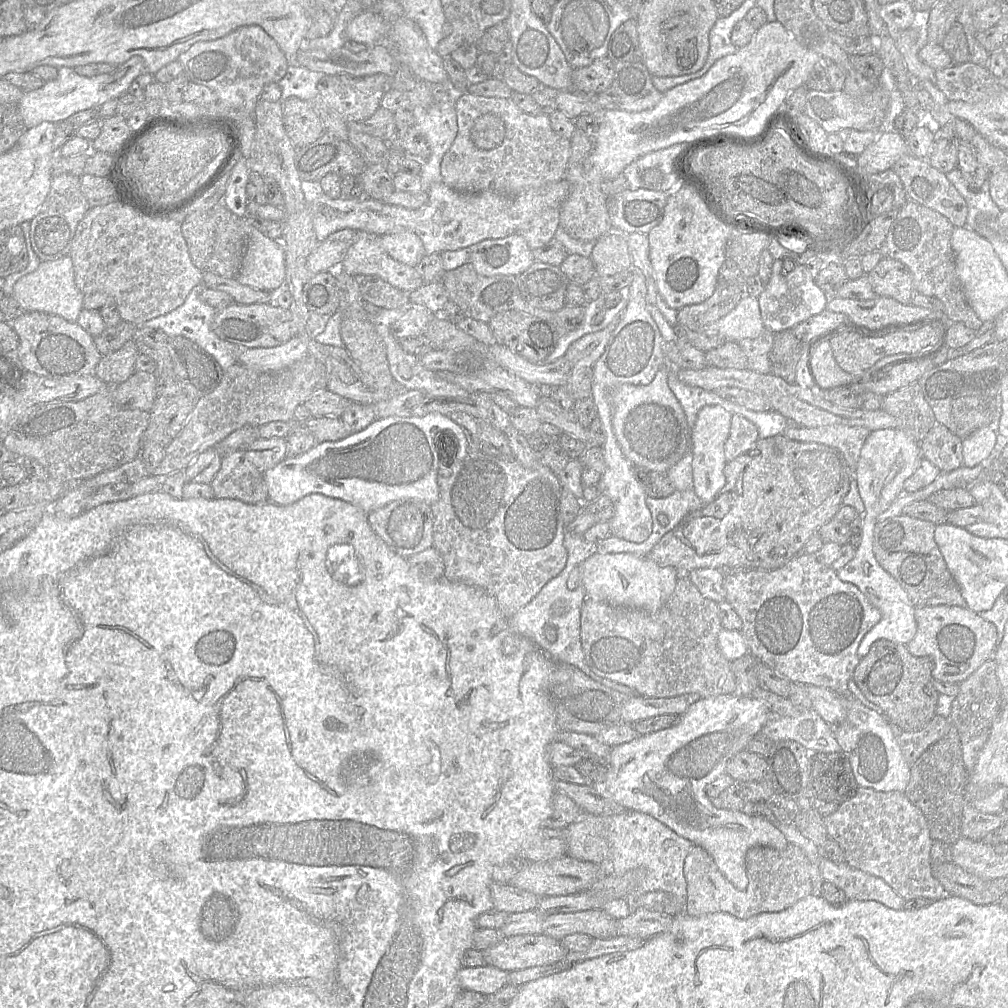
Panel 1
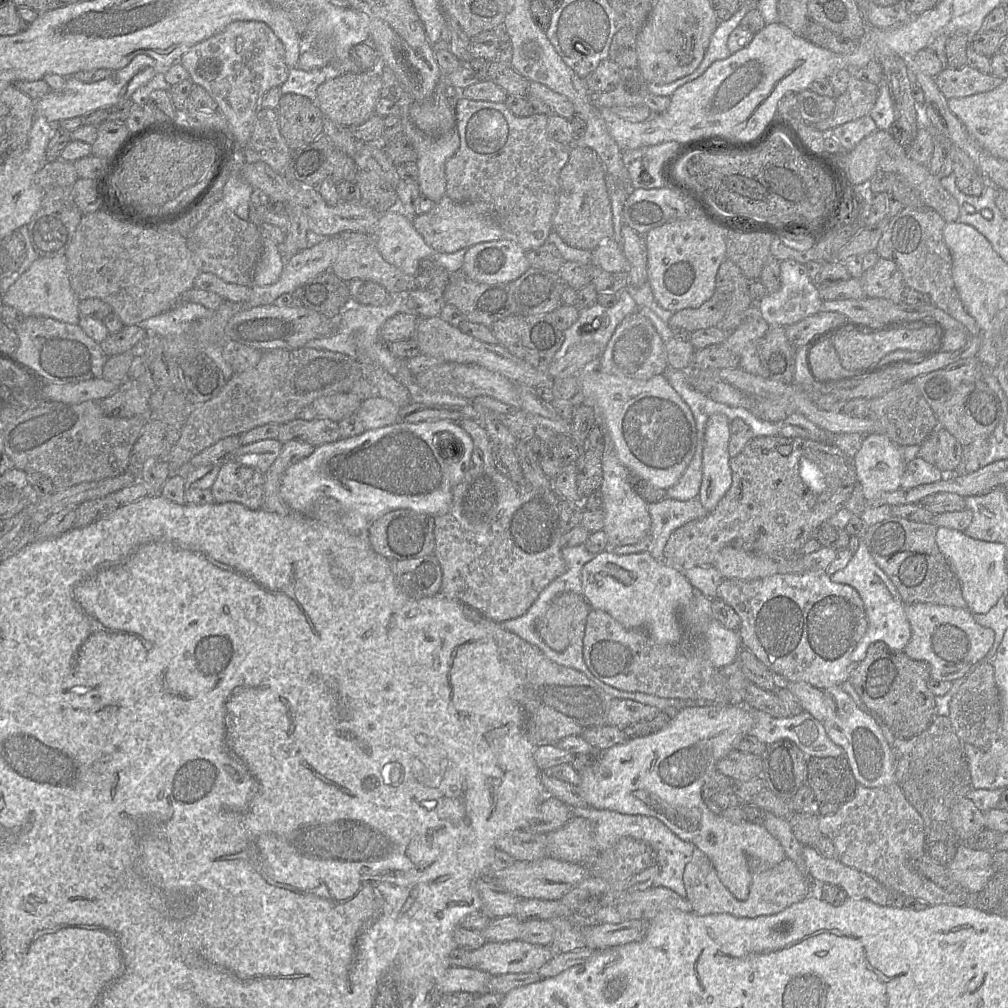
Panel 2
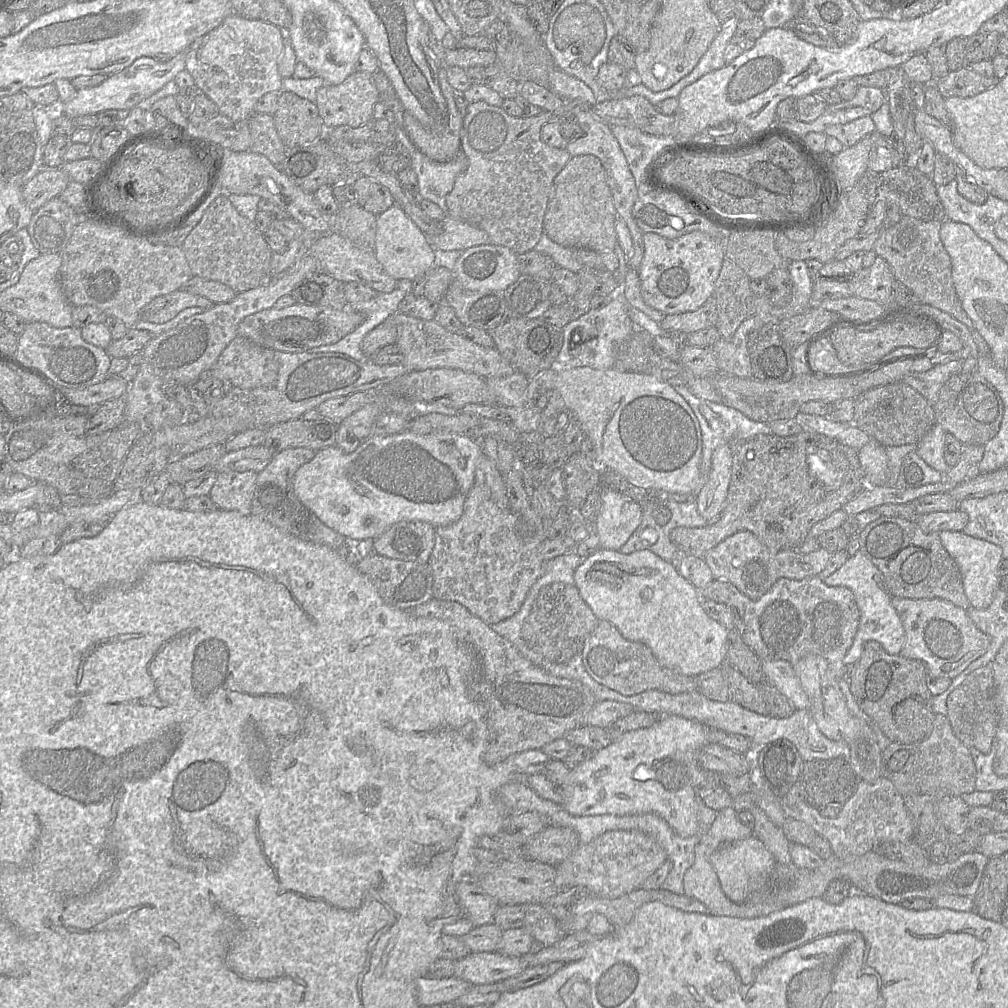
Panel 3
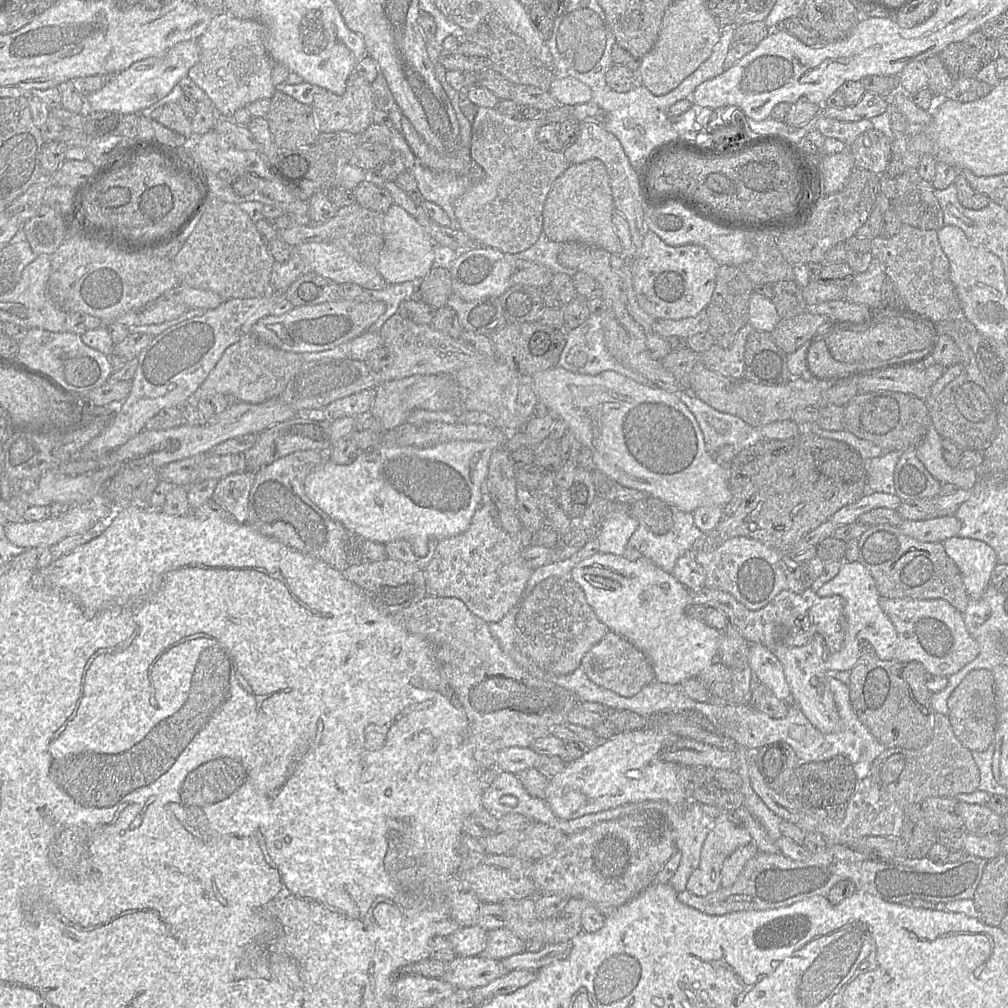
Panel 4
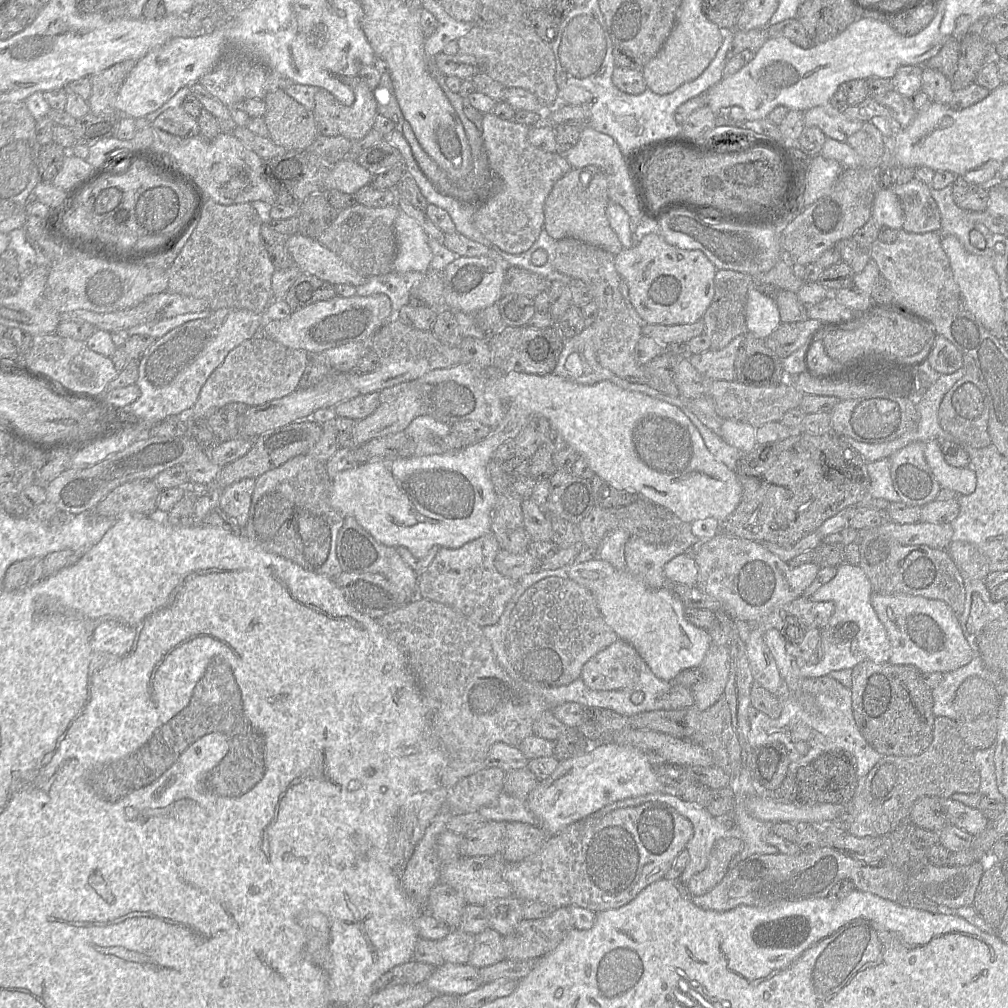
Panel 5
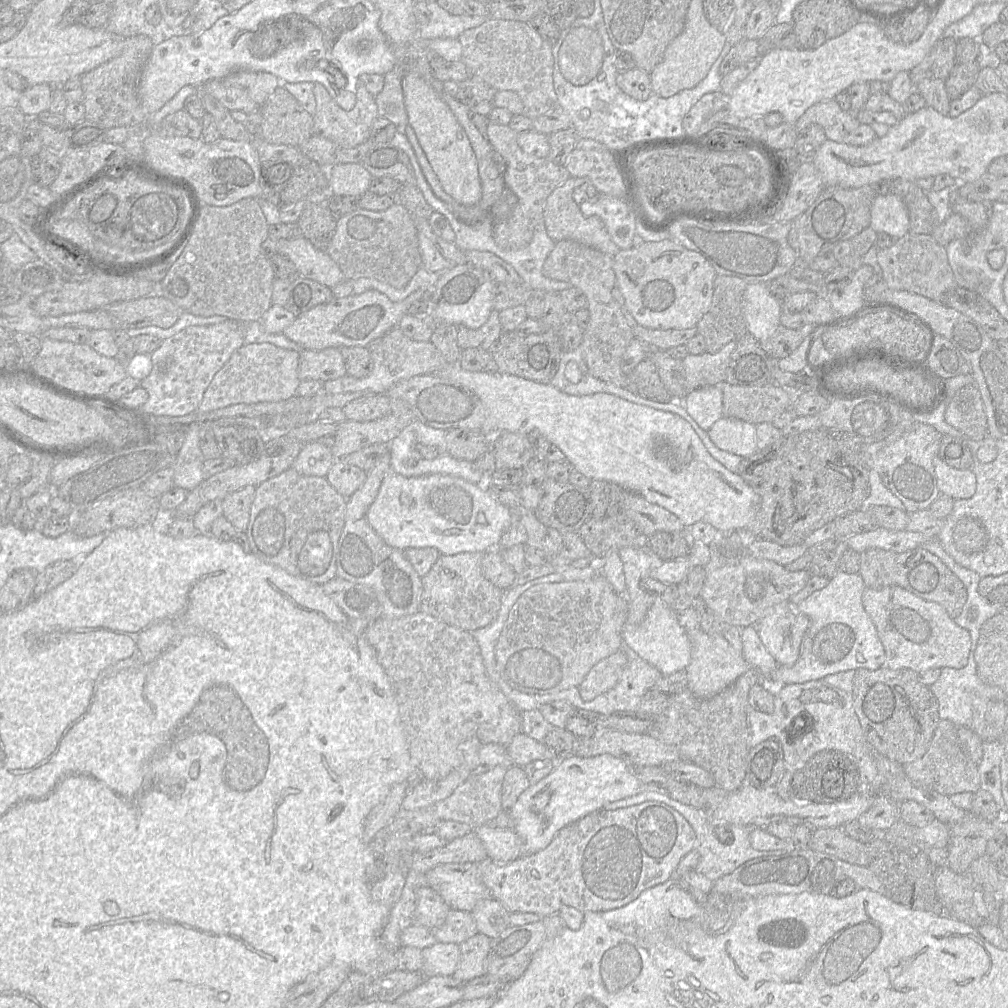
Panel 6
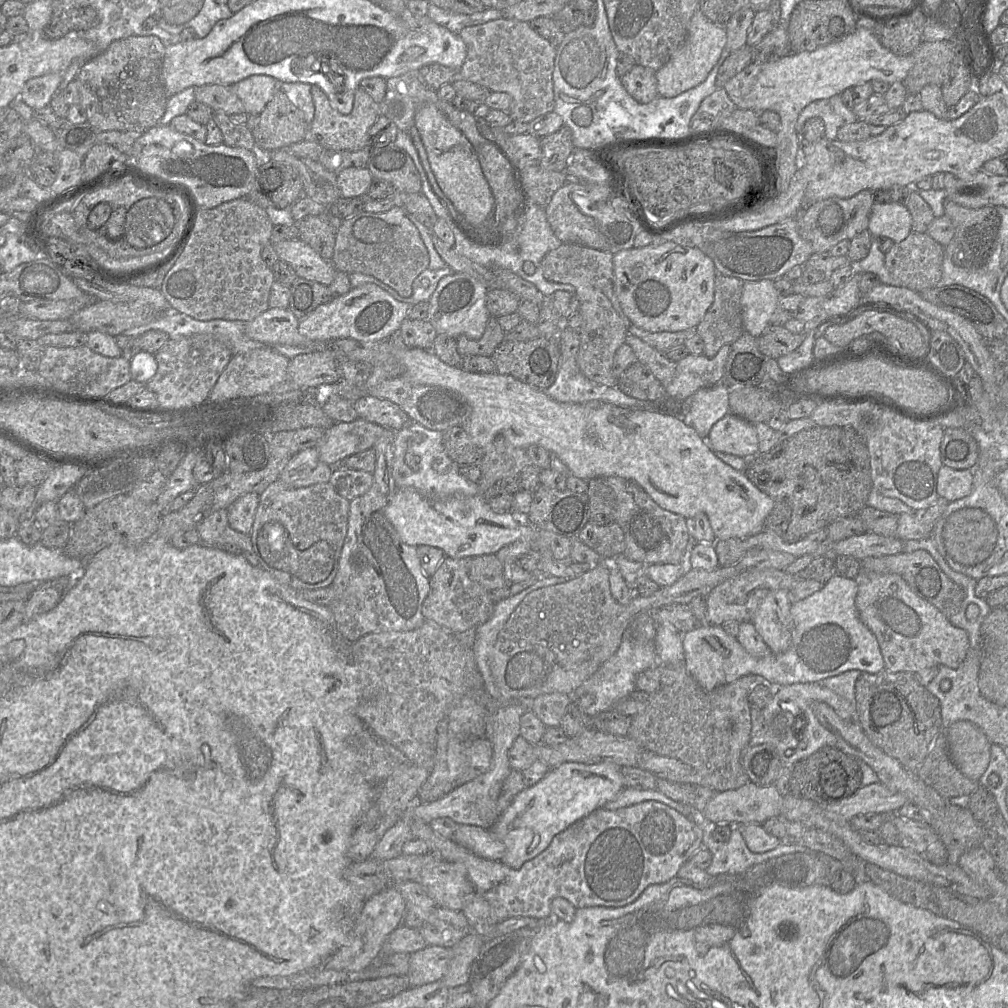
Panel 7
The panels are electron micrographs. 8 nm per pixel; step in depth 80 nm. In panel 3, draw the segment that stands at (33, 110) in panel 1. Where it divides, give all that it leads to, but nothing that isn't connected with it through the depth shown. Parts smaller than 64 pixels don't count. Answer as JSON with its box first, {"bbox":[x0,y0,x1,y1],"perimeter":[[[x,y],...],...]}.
{"bbox":[54,51,186,118],"perimeter":[[[182,51],[166,62],[154,60],[151,57],[140,57],[129,67],[120,72],[109,75],[100,85],[77,90],[73,100],[67,103],[58,103],[54,107],[56,113],[69,118],[98,114],[106,110],[131,110],[141,101],[150,97],[165,84],[172,81],[175,76],[185,69],[186,51]]]}

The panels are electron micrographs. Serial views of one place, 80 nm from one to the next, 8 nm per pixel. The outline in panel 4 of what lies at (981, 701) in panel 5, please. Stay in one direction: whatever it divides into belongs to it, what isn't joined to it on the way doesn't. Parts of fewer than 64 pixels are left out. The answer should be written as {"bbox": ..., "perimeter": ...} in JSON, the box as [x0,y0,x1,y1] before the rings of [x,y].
{"bbox":[947,670,996,751],"perimeter":[[[972,670],[953,690],[947,700],[948,719],[961,744],[970,751],[985,751],[996,732],[996,693],[992,671]]]}

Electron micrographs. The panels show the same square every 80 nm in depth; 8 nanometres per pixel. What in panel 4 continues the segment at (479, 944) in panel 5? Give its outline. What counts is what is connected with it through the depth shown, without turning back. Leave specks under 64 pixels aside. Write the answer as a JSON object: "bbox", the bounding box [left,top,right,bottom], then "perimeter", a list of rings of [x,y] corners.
{"bbox":[479,928,528,961],"perimeter":[[[497,928],[487,932],[486,946],[479,954],[488,959],[501,961],[527,950],[528,943],[506,928]]]}

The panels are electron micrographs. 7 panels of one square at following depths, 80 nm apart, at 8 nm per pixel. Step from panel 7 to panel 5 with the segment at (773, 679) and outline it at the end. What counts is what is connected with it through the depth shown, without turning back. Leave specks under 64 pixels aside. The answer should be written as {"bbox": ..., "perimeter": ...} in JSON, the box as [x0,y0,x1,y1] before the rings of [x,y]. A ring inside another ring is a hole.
{"bbox":[691,562,890,711],"perimeter":[[[844,562],[837,567],[835,577],[810,597],[815,602],[834,602],[835,611],[828,624],[820,630],[822,658],[816,664],[806,665],[800,670],[803,679],[826,676],[836,670],[852,669],[864,660],[875,663],[889,661],[890,640],[871,604],[872,594],[871,582],[860,565]],[[712,644],[708,649],[700,669],[703,672],[702,681],[691,689],[694,706],[700,711],[715,704],[721,697],[728,680],[730,669],[729,646]]]}

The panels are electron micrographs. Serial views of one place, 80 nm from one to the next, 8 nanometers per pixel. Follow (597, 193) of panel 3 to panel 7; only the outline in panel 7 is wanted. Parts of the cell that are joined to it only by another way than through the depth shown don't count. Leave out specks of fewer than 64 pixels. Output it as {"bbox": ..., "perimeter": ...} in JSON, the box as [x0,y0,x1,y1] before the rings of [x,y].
{"bbox":[545,181,610,251],"perimeter":[[[568,181],[554,193],[545,208],[551,229],[563,243],[610,251],[610,245],[596,221],[583,214],[571,197],[571,193],[579,188],[576,183]]]}

